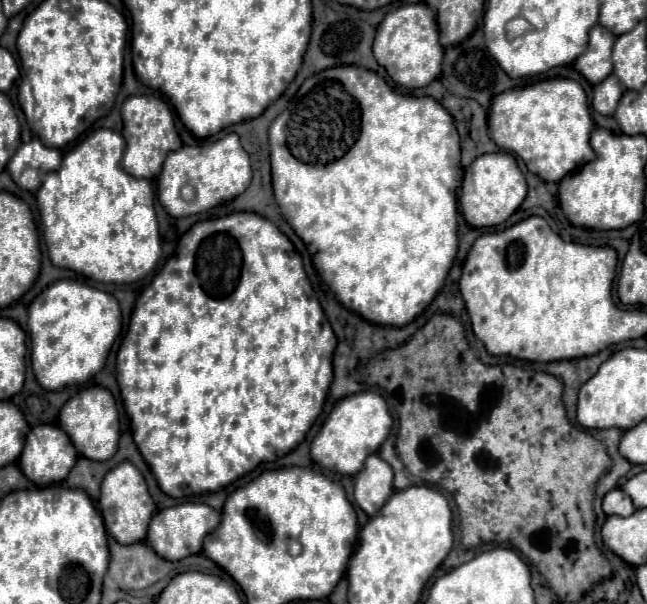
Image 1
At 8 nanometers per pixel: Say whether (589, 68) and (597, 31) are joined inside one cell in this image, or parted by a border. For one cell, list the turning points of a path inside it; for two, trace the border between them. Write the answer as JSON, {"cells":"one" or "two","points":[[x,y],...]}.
{"cells":"one","points":[[583,64],[599,55]]}

